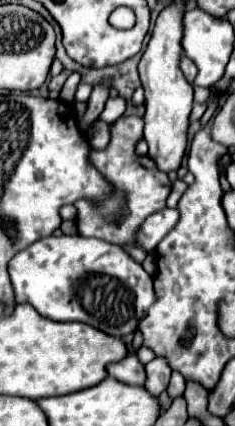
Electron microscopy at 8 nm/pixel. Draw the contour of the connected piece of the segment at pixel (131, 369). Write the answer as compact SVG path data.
M130 353L126 359L122 359L118 363L112 363L110 375L128 385L144 385L146 383L146 369L138 361L136 353Z

